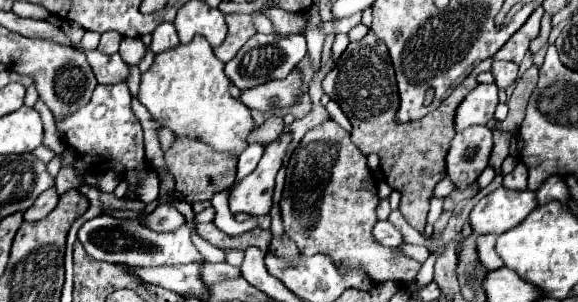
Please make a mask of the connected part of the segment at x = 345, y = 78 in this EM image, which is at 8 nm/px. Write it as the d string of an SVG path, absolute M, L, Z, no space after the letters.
M369 32L359 42L351 42L343 52L341 62L323 80L325 94L329 94L331 100L335 100L343 108L353 124L351 140L365 156L371 152L379 154L385 182L401 192L401 214L405 214L405 220L421 232L425 228L433 188L441 178L445 178L445 154L455 134L453 114L461 100L465 100L465 96L479 84L477 74L491 70L491 64L493 60L483 60L481 64L477 64L473 72L455 88L455 92L451 92L449 98L441 102L435 112L430 112L420 120L406 123L397 122L395 118L399 106L395 72L387 46L379 42L373 32Z

